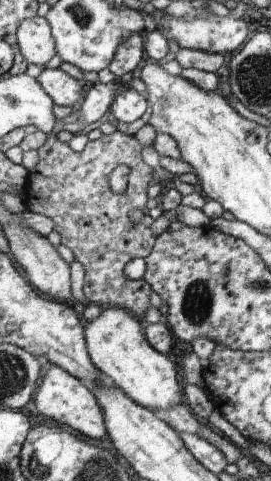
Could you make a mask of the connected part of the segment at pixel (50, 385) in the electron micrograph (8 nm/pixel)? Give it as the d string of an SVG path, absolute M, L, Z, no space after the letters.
M52 364L38 385L34 405L45 417L66 424L80 435L85 435L90 439L102 439L108 433L108 428L105 426L104 412L96 398L92 395L92 390L86 389L76 376L70 375L66 370Z

